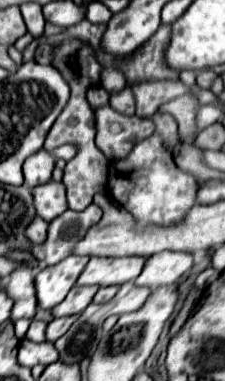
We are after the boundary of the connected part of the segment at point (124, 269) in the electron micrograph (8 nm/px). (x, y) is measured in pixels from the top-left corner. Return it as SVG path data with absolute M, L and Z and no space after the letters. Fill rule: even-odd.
M90 259L84 271L80 273L76 285L98 285L98 287L108 287L108 285L124 285L128 281L134 281L140 271L142 263L146 259Z

